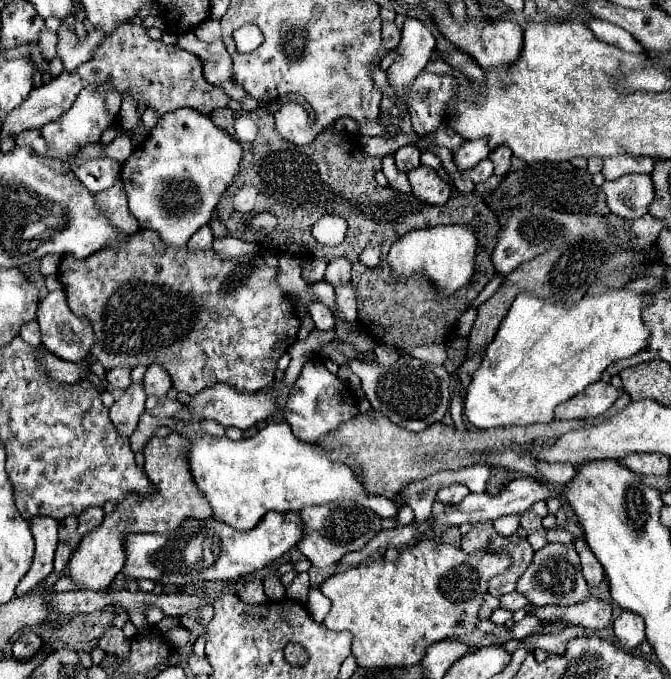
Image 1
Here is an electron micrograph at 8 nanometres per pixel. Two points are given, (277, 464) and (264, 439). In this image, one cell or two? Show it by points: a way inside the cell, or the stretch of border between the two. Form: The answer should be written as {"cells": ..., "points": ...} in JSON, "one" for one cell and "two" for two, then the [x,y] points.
{"cells":"one","points":[[268,452]]}

